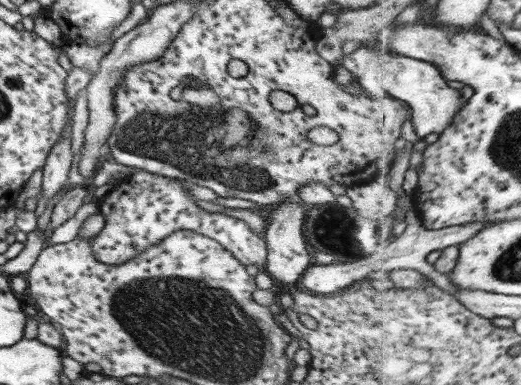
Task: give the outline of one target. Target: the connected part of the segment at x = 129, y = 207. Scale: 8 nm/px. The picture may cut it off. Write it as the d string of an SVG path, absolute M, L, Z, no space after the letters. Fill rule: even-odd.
M145 170L123 178L107 195L97 202L98 211L105 217L105 227L95 238L91 238L91 249L95 259L107 265L121 265L129 259L148 253L152 245L159 243L170 233L191 230L218 241L244 265L256 265L260 270L266 265L268 254L266 241L244 220L203 210L191 195L173 178L157 176Z

